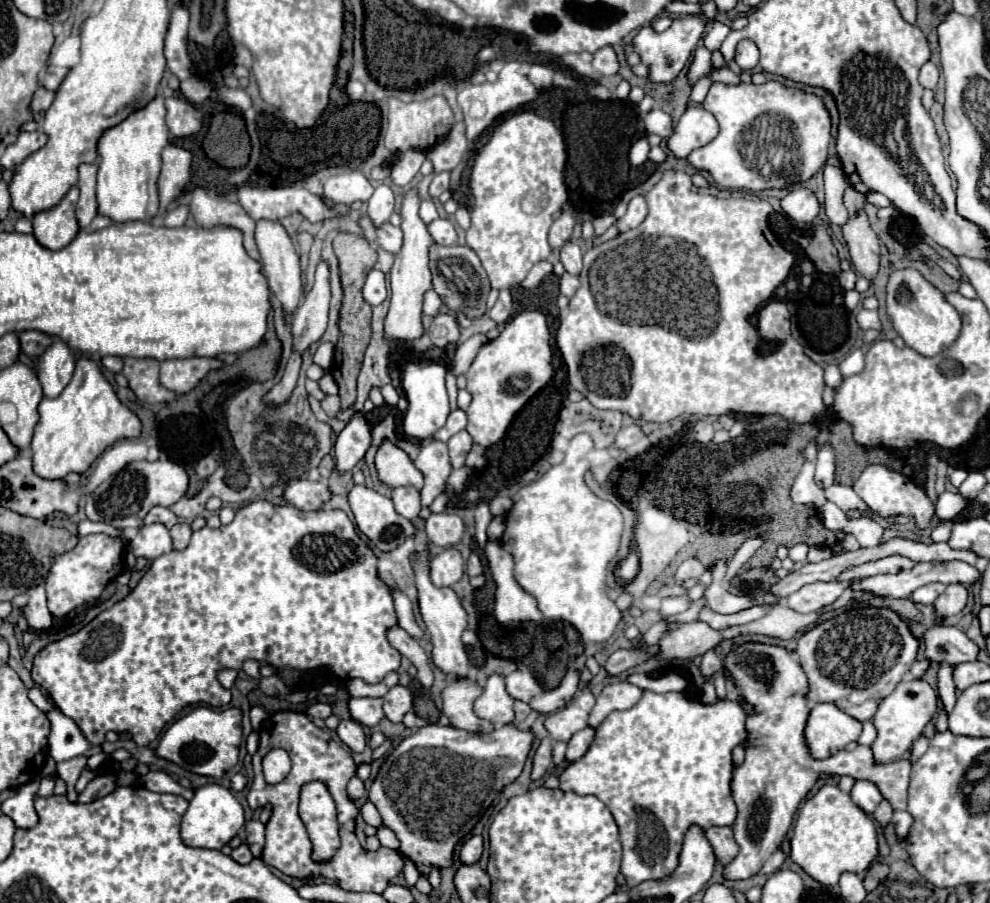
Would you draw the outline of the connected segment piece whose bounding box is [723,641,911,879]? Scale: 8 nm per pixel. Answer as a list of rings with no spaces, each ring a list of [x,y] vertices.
[[[733,643],[731,651],[723,659],[725,671],[731,677],[731,681],[737,687],[737,693],[743,697],[745,703],[753,707],[753,713],[747,715],[745,727],[747,727],[747,737],[743,741],[745,747],[745,763],[733,771],[731,779],[731,795],[737,805],[737,819],[733,823],[733,833],[735,841],[739,845],[739,855],[725,867],[725,877],[727,879],[747,879],[755,875],[761,865],[767,861],[771,853],[775,853],[785,839],[793,813],[797,811],[797,805],[805,799],[805,795],[813,789],[821,773],[831,773],[831,775],[851,775],[853,779],[869,779],[873,781],[881,795],[893,805],[893,809],[907,809],[907,787],[909,787],[909,771],[911,763],[909,759],[899,759],[889,765],[873,765],[873,751],[871,747],[861,747],[857,745],[855,751],[841,750],[837,754],[826,759],[813,759],[805,741],[805,725],[809,719],[809,705],[807,705],[807,677],[805,671],[801,669],[801,663],[793,653],[789,653],[781,645],[765,645],[765,643],[743,643],[737,645]]]

